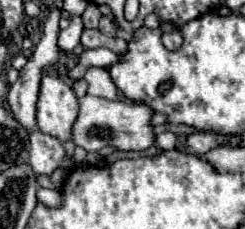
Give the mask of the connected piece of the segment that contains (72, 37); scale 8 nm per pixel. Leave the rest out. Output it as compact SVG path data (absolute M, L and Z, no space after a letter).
M72 17L68 29L60 31L58 33L58 45L64 49L64 51L72 51L78 43L80 43L80 33L82 33L84 25L82 25L82 19L80 17Z

